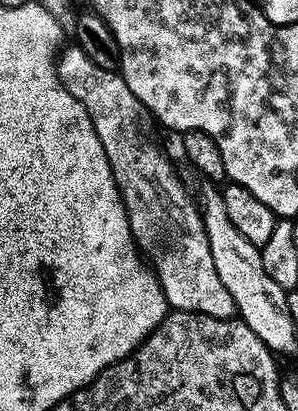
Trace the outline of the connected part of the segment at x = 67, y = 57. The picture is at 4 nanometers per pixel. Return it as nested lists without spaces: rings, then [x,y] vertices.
[[[68,45],[58,55],[59,79],[61,84],[89,112],[89,120],[93,120],[93,128],[97,132],[97,140],[101,140],[101,148],[105,148],[105,156],[109,156],[109,168],[115,177],[119,195],[127,209],[127,219],[131,229],[131,238],[136,247],[153,263],[153,269],[159,275],[159,283],[163,295],[171,310],[192,310],[205,316],[218,318],[236,317],[233,296],[225,292],[225,284],[217,276],[217,268],[213,268],[213,252],[209,252],[209,240],[203,227],[203,215],[198,205],[187,195],[181,179],[175,175],[171,162],[155,146],[150,146],[139,131],[139,101],[133,96],[131,85],[124,80],[122,73],[105,68],[97,68],[89,56],[79,46]]]

